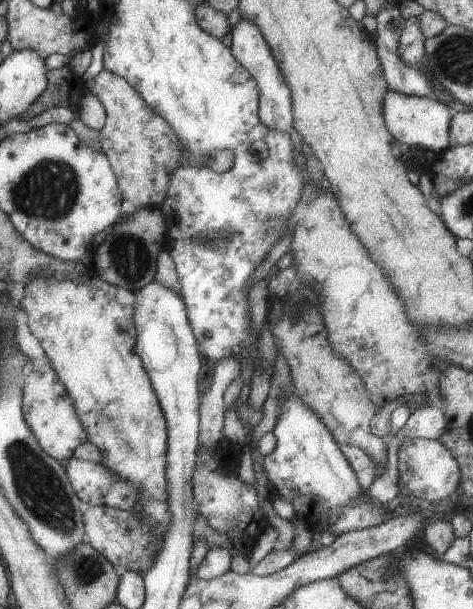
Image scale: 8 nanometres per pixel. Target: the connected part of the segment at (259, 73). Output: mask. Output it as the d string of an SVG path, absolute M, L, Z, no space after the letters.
M240 18L238 23L230 31L231 54L235 56L236 62L240 64L252 76L259 88L259 118L260 122L267 128L291 133L293 131L292 122L292 102L291 88L286 88L282 82L280 70L268 50L268 44L264 42L260 30L250 22Z

